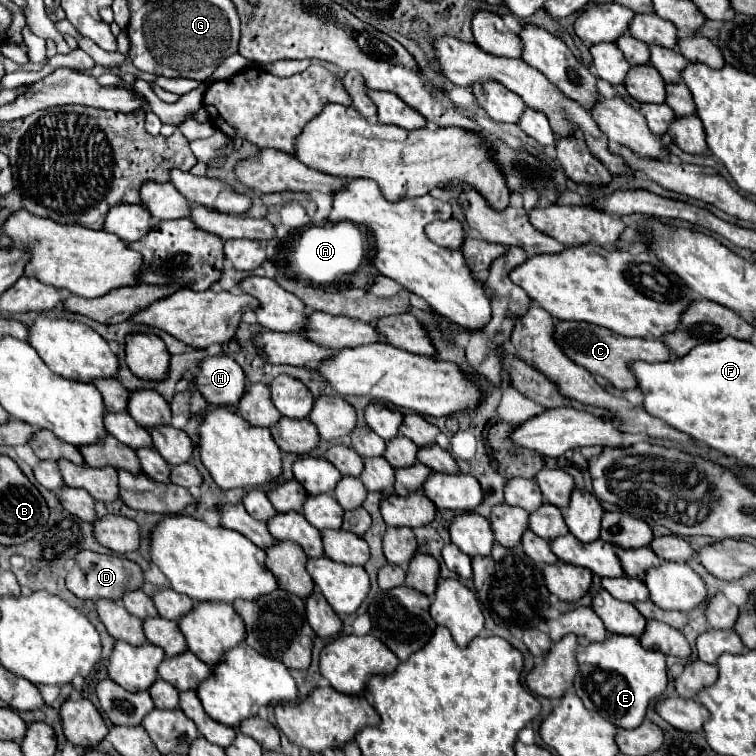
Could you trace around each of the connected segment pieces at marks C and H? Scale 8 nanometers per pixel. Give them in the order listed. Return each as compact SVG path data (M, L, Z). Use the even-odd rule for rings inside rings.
M561 322L555 328L555 340L561 346L561 350L577 364L587 368L591 374L599 374L607 378L617 390L633 390L637 388L637 378L629 370L629 364L635 360L647 360L647 362L667 362L671 360L671 350L661 340L643 340L643 338L627 338L613 330L605 330L601 326L589 324L589 322Z
M207 356L199 362L199 374L193 378L197 390L213 406L235 406L245 388L245 374L231 356Z

